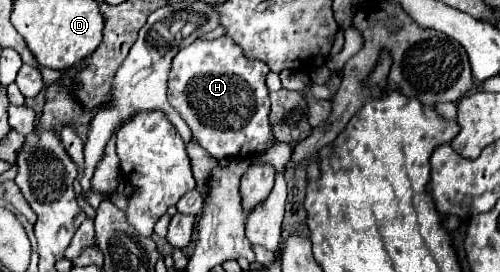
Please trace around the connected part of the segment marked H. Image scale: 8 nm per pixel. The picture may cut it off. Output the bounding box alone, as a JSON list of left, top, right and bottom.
[167,36,277,158]

